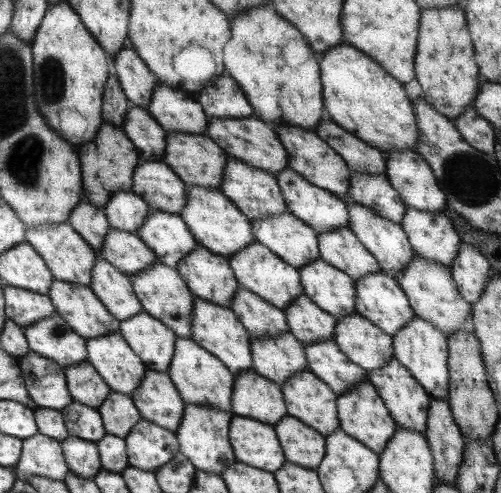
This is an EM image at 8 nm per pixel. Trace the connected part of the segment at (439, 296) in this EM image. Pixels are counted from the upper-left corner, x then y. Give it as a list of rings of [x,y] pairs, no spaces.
[[[414,254],[412,261],[405,268],[400,268],[396,280],[408,298],[409,306],[415,317],[434,326],[445,338],[448,338],[452,332],[462,329],[461,324],[469,317],[471,305],[458,293],[449,267]]]

